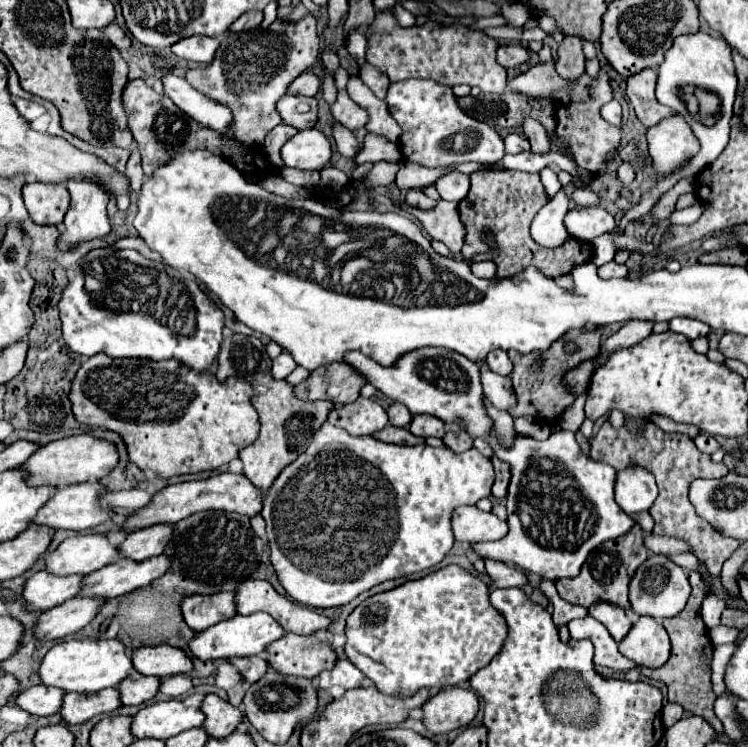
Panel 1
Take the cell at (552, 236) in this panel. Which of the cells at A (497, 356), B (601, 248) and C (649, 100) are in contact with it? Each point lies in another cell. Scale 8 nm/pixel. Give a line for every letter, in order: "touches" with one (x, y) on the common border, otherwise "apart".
A: apart
B: apart
C: apart

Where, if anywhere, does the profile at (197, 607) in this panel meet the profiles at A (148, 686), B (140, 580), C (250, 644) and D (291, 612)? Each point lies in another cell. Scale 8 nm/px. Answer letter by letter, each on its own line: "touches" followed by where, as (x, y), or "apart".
A: apart
B: apart
C: touches (217, 623)
D: touches (234, 603)

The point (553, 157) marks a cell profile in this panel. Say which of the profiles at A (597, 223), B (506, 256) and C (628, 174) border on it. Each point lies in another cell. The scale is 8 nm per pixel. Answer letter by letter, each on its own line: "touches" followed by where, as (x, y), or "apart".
A: apart
B: touches (521, 170)
C: apart

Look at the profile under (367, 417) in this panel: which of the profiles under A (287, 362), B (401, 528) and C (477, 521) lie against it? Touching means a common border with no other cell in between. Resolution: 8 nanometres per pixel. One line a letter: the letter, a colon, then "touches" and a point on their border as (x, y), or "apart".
A: apart
B: touches (347, 430)
C: apart

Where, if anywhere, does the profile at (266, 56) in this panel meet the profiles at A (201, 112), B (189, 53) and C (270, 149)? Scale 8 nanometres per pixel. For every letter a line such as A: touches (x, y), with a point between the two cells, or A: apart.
A: touches (213, 100)
B: touches (213, 55)
C: touches (268, 132)

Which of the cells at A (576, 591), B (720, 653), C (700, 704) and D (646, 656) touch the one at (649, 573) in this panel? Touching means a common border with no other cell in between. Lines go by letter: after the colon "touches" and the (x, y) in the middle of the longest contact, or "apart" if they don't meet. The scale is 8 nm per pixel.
A: touches (631, 579)
B: apart
C: touches (685, 603)
D: touches (651, 616)

